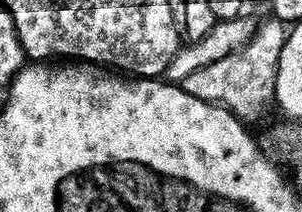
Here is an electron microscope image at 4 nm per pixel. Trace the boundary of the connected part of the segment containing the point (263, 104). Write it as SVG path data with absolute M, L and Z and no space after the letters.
M274 17L259 25L252 40L236 54L201 67L180 82L180 87L202 101L221 104L246 124L258 119L273 103L280 50L286 41L286 26Z

